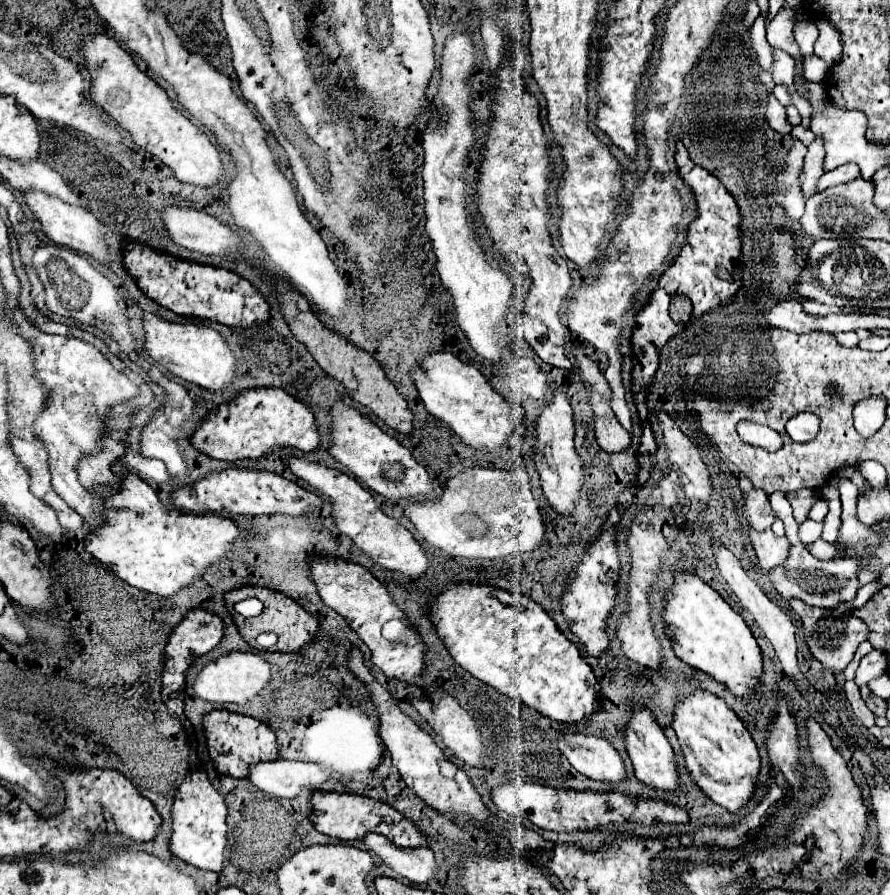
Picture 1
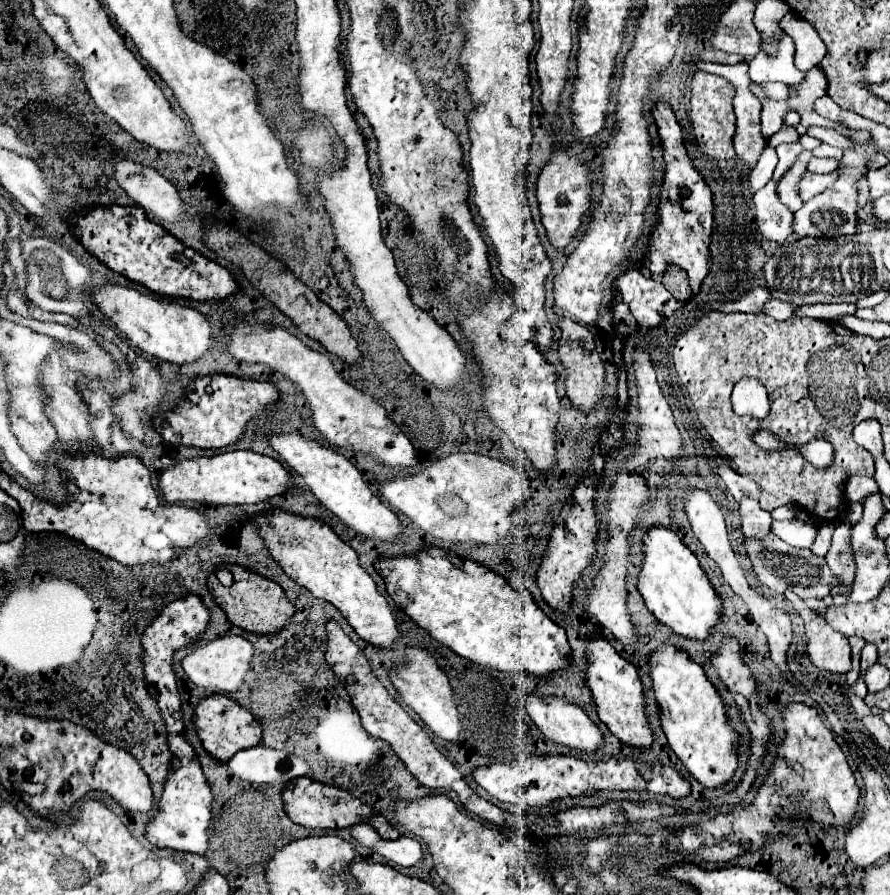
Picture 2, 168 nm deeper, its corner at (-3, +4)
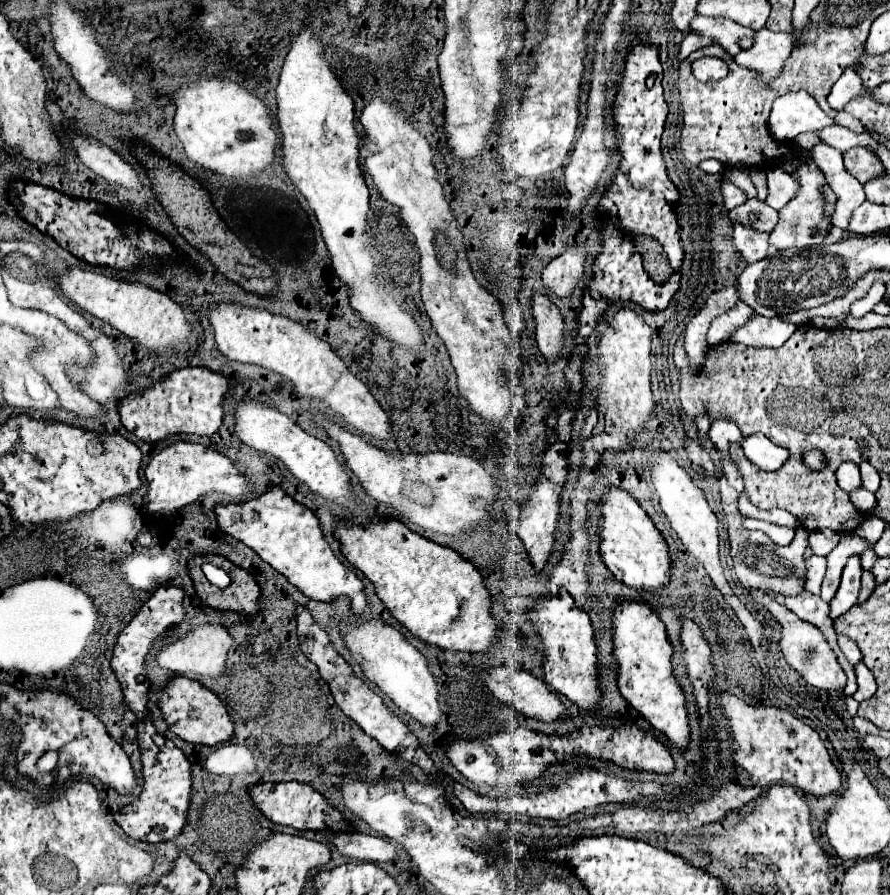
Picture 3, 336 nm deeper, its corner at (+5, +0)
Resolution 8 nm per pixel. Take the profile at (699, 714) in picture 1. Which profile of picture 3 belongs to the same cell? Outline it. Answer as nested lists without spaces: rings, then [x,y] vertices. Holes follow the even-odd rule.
[[[618,600],[612,620],[612,644],[614,658],[618,662],[618,688],[620,694],[648,720],[656,730],[668,736],[678,748],[686,748],[690,740],[688,714],[684,694],[672,672],[672,646],[666,638],[664,624],[658,614],[646,602]]]

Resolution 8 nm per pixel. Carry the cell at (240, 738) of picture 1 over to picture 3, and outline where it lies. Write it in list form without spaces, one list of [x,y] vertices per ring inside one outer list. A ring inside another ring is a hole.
[[[174,676],[172,680],[168,680],[168,684],[164,686],[164,692],[160,696],[158,708],[160,708],[168,728],[186,742],[216,746],[220,742],[228,742],[234,734],[234,726],[230,722],[224,702],[212,690],[208,690],[206,686],[202,686],[196,680],[190,680],[184,676]]]

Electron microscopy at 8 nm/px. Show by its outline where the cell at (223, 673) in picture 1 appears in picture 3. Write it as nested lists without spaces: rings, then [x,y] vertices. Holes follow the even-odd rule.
[[[200,624],[194,630],[190,630],[186,636],[166,644],[160,648],[160,652],[156,654],[156,662],[160,664],[160,668],[166,668],[178,676],[186,676],[186,678],[218,678],[224,672],[226,666],[226,654],[228,648],[232,644],[232,638],[228,634],[228,630],[220,624]]]

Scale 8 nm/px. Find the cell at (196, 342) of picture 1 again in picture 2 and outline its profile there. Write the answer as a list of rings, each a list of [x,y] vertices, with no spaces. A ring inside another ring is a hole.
[[[118,284],[102,286],[94,294],[94,302],[118,326],[118,330],[128,336],[134,346],[160,360],[172,364],[192,364],[198,362],[212,346],[212,326],[206,316],[194,308],[186,308],[174,302],[160,302],[148,294],[140,294]]]

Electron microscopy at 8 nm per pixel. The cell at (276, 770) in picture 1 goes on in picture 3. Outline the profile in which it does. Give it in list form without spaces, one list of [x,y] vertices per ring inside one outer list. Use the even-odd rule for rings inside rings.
[[[222,744],[212,754],[206,756],[204,770],[210,774],[246,774],[254,772],[254,756],[246,746]]]

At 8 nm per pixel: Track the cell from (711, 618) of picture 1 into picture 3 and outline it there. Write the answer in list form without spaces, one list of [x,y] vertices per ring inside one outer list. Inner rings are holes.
[[[608,488],[602,494],[598,534],[600,534],[602,562],[620,582],[626,582],[628,586],[634,588],[646,588],[658,592],[670,580],[672,560],[666,550],[666,542],[652,524],[652,520],[648,518],[648,514],[626,490]]]

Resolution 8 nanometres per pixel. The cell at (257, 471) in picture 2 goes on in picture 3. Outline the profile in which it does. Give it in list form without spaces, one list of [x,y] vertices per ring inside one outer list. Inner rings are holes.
[[[174,442],[160,450],[150,464],[146,466],[146,482],[148,482],[148,510],[178,510],[186,504],[192,504],[208,492],[222,492],[230,496],[242,496],[250,490],[248,478],[238,472],[238,466],[226,456],[218,454],[212,448],[192,442]]]

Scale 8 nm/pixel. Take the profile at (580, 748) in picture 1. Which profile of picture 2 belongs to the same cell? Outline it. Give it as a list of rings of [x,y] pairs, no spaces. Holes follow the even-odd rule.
[[[530,696],[526,698],[526,710],[530,714],[530,718],[534,720],[534,724],[542,730],[542,734],[562,746],[568,746],[572,750],[582,750],[586,754],[596,754],[598,748],[602,748],[604,744],[604,736],[602,730],[586,716],[586,712],[574,704],[562,702],[560,698],[536,698]]]

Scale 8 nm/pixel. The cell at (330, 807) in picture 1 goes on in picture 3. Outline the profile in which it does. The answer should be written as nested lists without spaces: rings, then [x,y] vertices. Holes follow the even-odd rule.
[[[258,782],[254,786],[248,788],[250,798],[254,802],[254,806],[274,824],[282,824],[282,826],[290,826],[296,830],[332,830],[332,832],[346,832],[346,830],[354,830],[354,826],[350,822],[346,822],[342,818],[342,814],[338,810],[334,810],[328,800],[318,794],[312,786],[308,784],[300,784],[300,782],[278,782],[272,786],[272,782]]]

